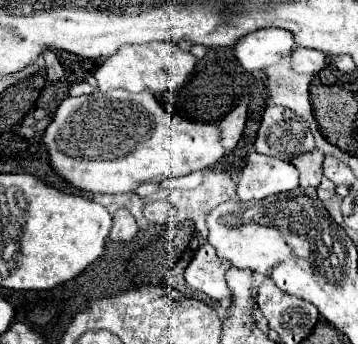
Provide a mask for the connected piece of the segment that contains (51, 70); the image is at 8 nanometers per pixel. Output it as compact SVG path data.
M46 51L46 53L44 53L44 59L46 59L48 81L58 81L58 79L62 79L64 69L62 69L62 65L60 65L60 61L58 61L56 51Z

